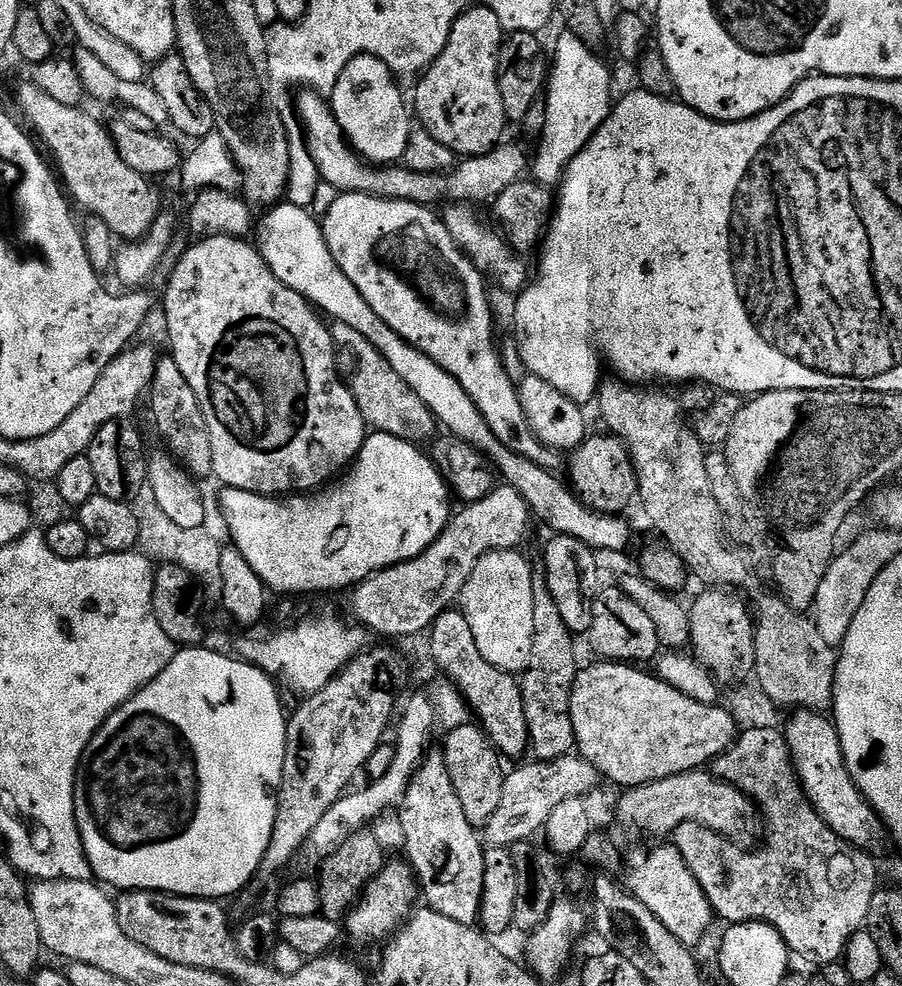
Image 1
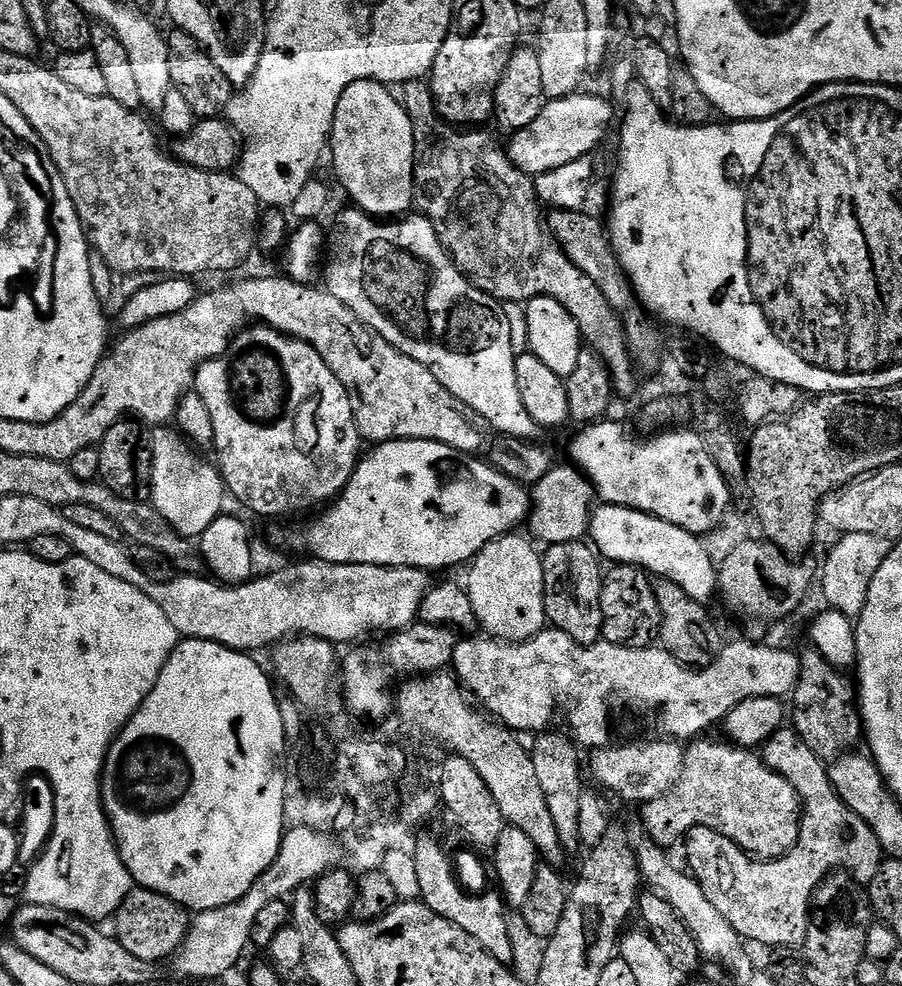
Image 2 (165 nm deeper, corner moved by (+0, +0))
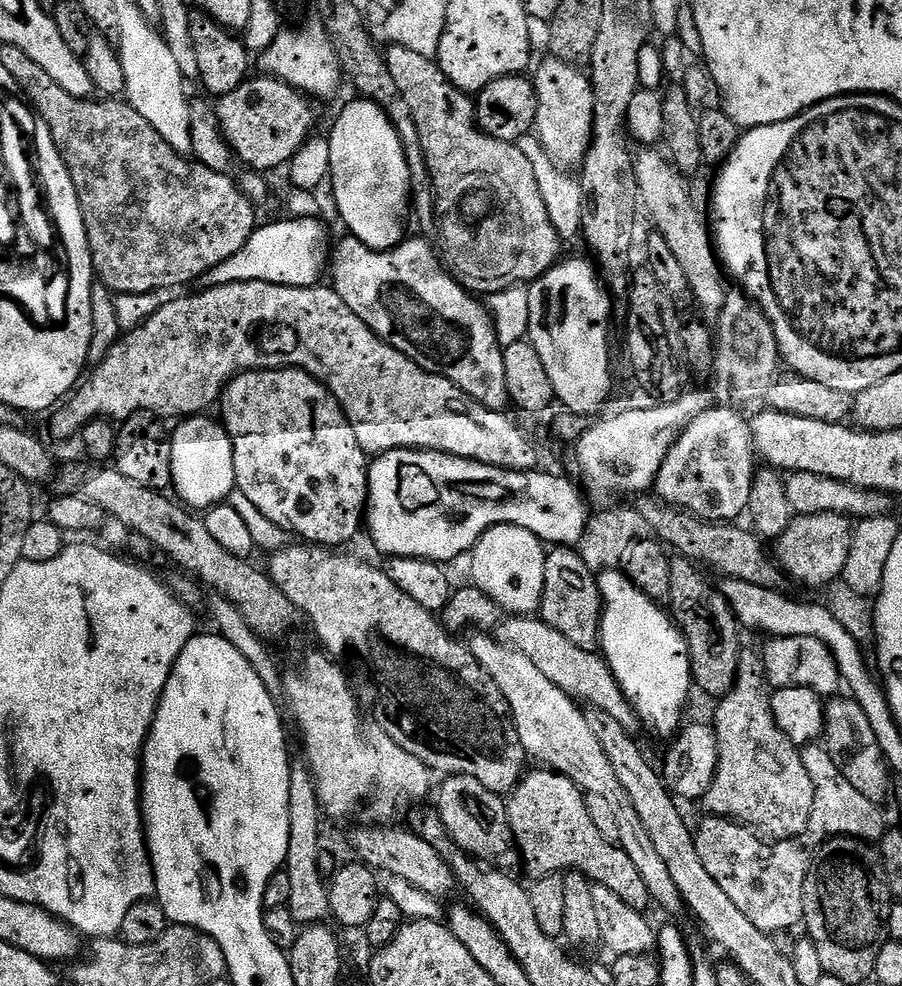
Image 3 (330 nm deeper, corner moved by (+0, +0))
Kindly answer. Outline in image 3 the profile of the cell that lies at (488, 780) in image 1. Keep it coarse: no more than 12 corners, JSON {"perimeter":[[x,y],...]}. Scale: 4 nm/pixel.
{"perimeter":[[444,776],[435,807],[449,838],[482,864],[520,864],[505,797]]}

